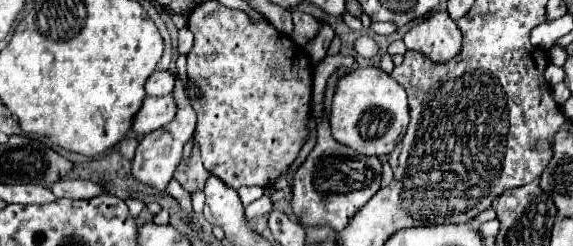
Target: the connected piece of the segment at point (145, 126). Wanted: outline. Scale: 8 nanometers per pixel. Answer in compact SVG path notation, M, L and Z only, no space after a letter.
M173 94L159 96L159 98L147 96L141 110L137 112L137 116L133 120L133 130L137 132L137 136L145 136L145 134L169 124L173 120L175 112L177 112L177 100L173 100Z

